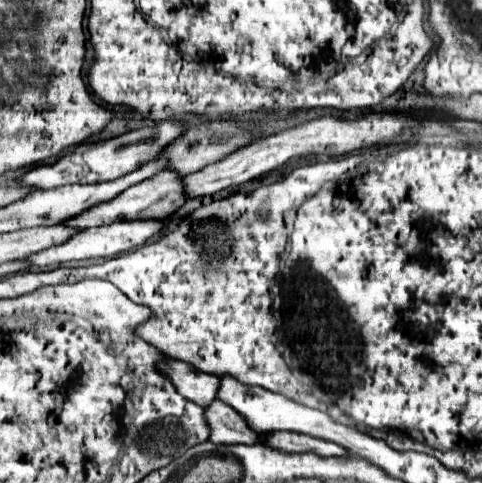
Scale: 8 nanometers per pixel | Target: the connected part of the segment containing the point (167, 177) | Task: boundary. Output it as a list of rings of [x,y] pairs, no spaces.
[[[160,172],[150,180],[144,180],[142,184],[134,184],[134,188],[128,188],[122,192],[122,196],[116,196],[116,200],[108,200],[106,204],[96,204],[94,208],[88,208],[86,212],[80,212],[78,216],[72,216],[70,220],[64,220],[64,226],[74,226],[76,230],[106,226],[118,220],[144,220],[144,218],[164,218],[168,214],[174,214],[182,204],[186,202],[182,194],[182,176],[174,172]]]

